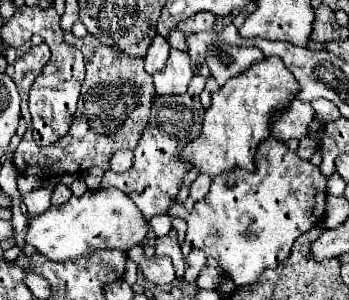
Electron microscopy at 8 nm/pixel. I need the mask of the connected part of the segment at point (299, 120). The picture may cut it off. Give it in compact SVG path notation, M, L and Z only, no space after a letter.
M295 99L283 115L275 117L271 135L275 139L283 139L283 141L303 139L303 137L307 137L309 123L313 119L315 119L315 111L313 111L311 103L301 103L299 99Z

